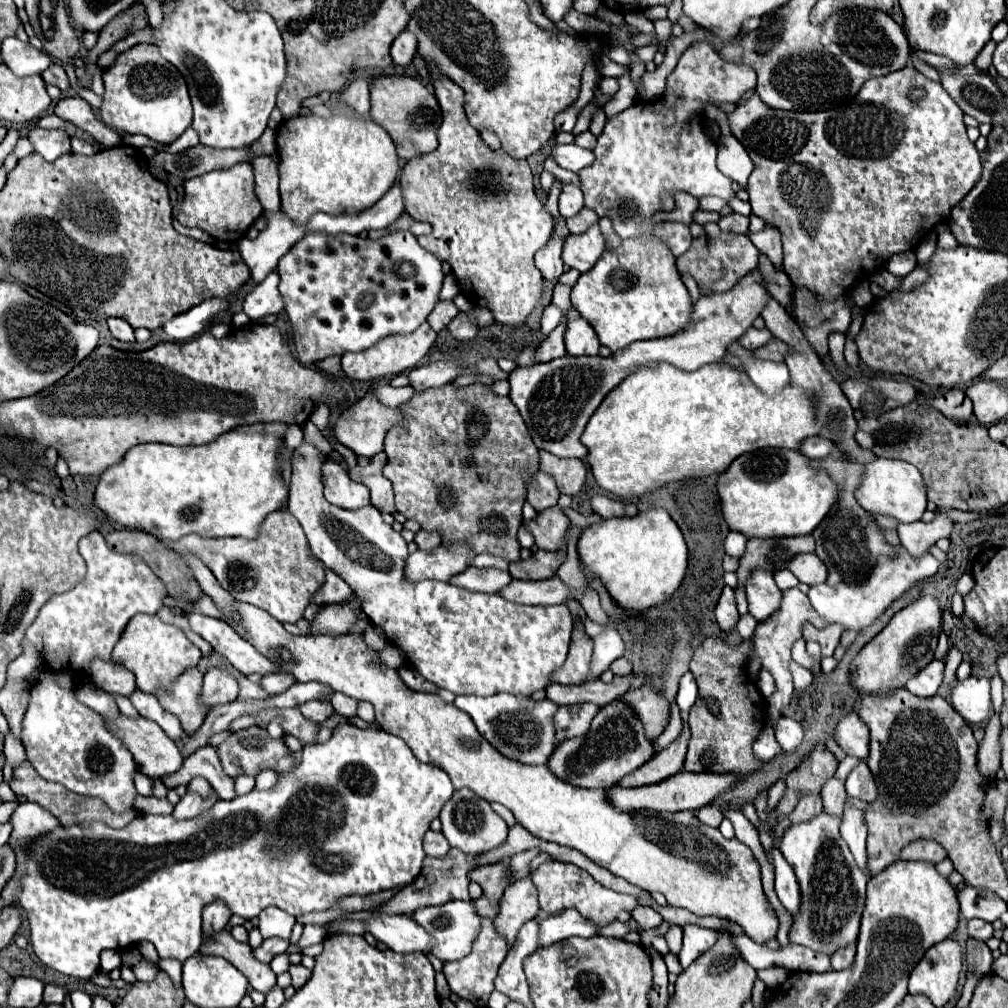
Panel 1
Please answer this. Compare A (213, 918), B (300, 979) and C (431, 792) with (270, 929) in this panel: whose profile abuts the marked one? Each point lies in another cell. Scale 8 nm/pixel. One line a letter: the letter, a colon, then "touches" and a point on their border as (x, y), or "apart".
A: apart
B: apart
C: touches (277, 907)

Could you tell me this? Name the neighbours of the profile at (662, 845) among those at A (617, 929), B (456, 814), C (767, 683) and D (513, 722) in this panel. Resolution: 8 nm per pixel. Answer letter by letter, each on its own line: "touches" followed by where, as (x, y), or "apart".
A: apart
B: touches (475, 793)
C: apart
D: touches (489, 741)

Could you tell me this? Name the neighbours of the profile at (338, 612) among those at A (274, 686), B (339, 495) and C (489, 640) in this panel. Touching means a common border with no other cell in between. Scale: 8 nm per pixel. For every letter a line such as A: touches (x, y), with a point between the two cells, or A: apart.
A: apart
B: apart
C: touches (361, 600)

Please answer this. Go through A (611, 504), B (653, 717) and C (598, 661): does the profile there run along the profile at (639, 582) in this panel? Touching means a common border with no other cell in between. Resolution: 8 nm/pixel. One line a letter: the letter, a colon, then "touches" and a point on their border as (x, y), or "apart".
A: touches (621, 517)
B: apart
C: apart

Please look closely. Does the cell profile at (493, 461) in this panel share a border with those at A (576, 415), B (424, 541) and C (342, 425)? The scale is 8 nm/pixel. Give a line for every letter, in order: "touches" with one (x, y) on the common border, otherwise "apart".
A: touches (523, 421)
B: touches (435, 531)
C: touches (392, 427)

